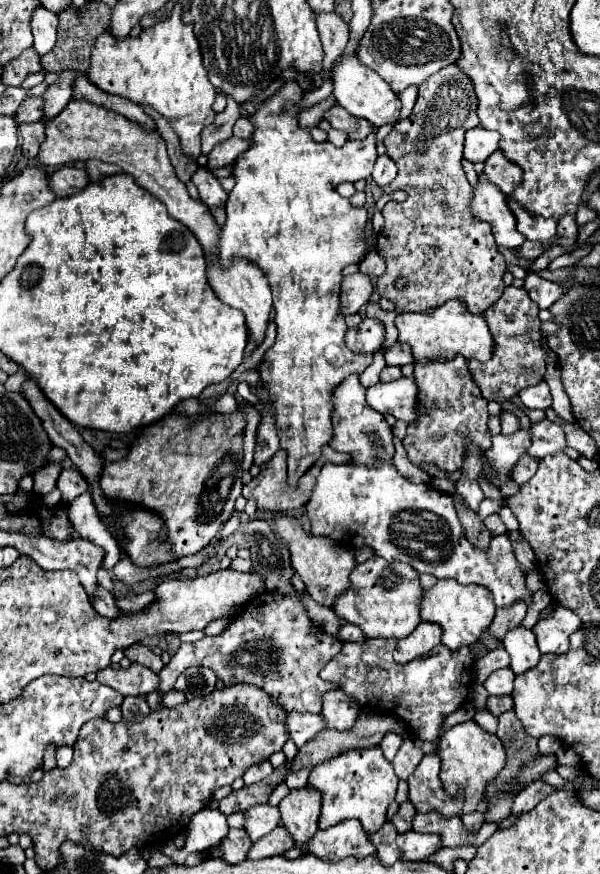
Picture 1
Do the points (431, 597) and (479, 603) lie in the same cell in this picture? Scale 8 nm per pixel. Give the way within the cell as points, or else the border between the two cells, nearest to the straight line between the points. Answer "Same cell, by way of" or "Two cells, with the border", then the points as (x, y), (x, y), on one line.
Same cell, by way of (460, 608)

